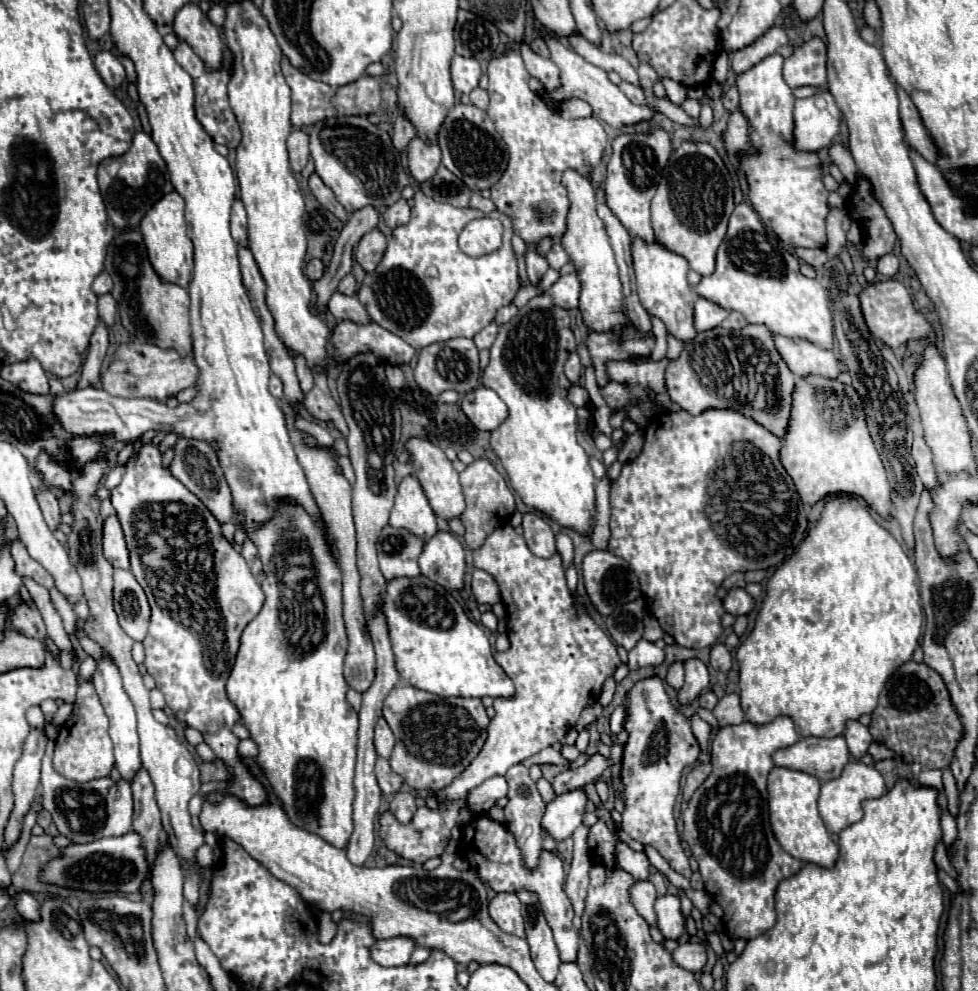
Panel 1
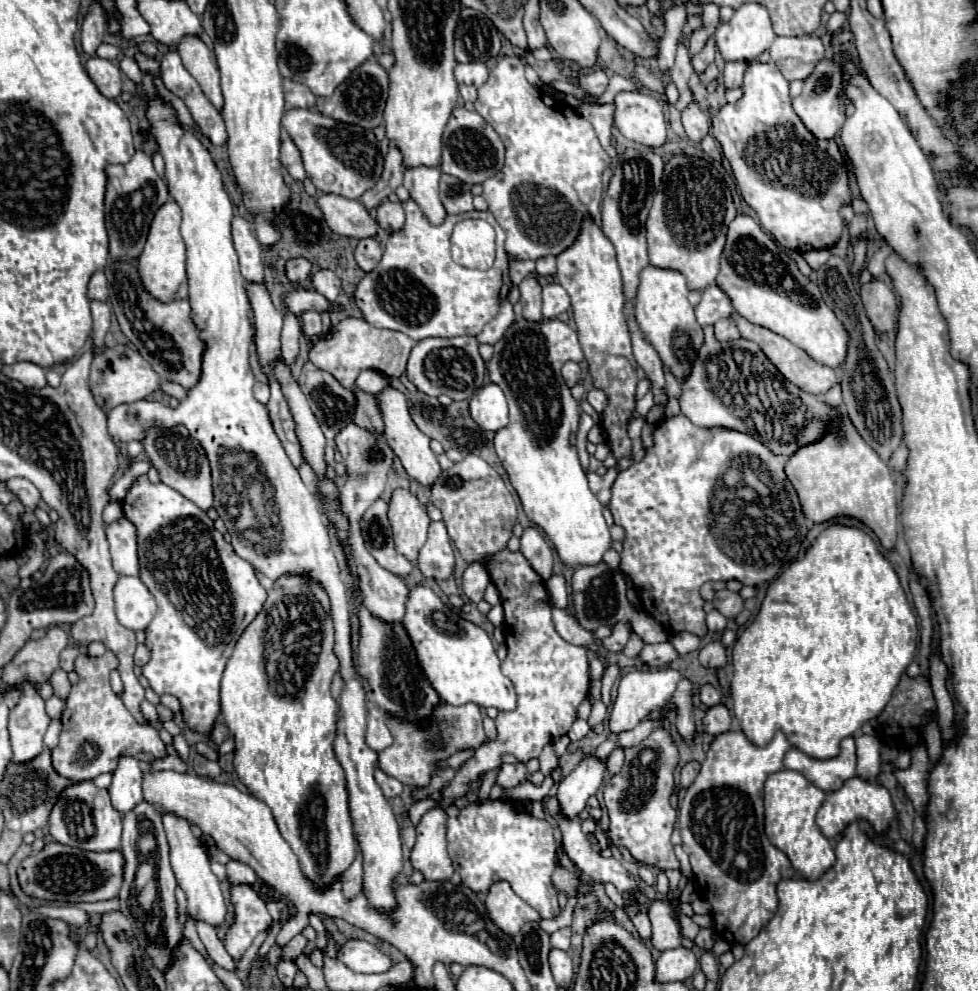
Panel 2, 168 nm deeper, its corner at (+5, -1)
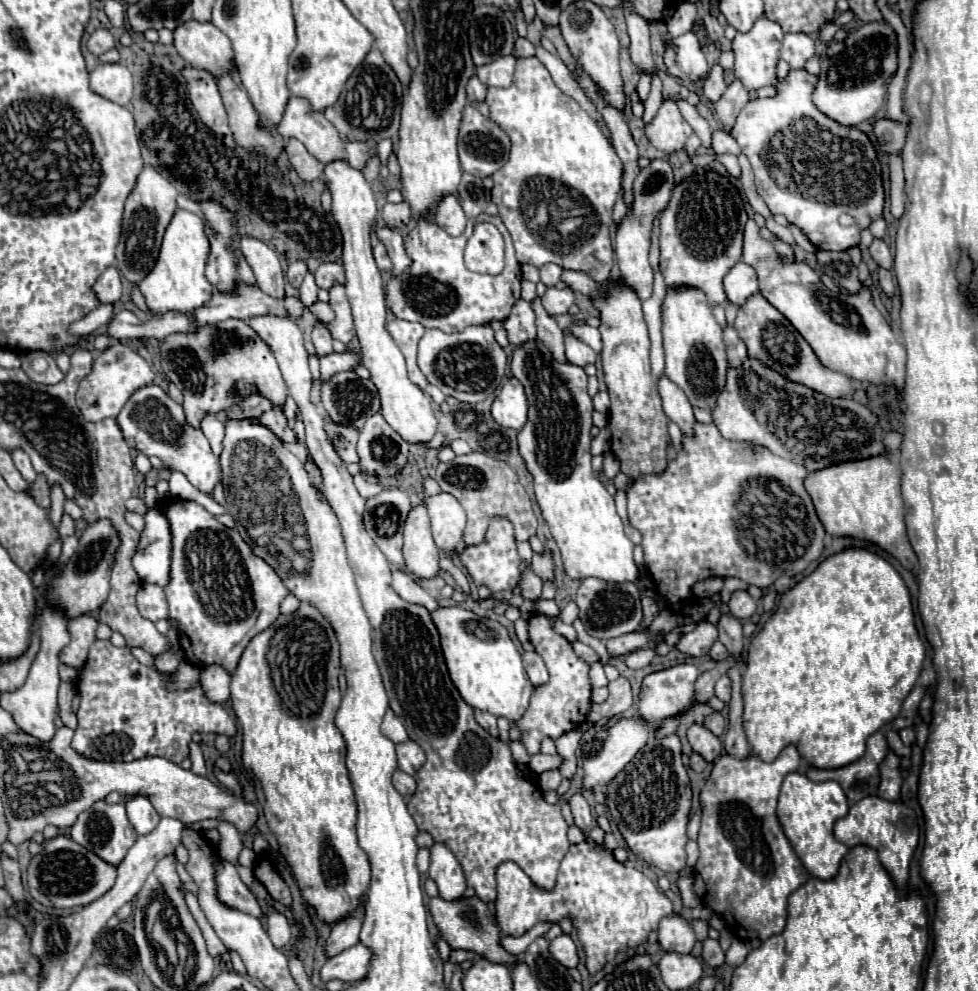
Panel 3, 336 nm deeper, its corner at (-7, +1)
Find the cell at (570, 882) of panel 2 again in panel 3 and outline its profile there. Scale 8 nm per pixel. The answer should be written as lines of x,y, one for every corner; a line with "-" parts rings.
586,841
570,847
558,871
558,883
550,891
534,885
514,861
498,865
496,881
496,921
500,929
518,937
540,921
558,923
564,917
572,919
586,953
586,969
590,975
602,971
618,951
642,945
650,931
658,929
658,921
674,913
672,901
642,871
618,863
604,845
590,847

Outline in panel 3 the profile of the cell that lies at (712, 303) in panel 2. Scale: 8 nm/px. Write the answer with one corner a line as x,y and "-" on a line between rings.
738,261
724,277
724,287
728,301
736,305
744,305
744,301
758,291
758,275
752,265

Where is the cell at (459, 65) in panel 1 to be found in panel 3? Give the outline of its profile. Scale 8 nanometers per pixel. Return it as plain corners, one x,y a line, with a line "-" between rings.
512,55
500,57
498,61
476,67
476,75
488,87
490,85
492,87
510,87
512,75
514,75
514,65
516,65
516,59

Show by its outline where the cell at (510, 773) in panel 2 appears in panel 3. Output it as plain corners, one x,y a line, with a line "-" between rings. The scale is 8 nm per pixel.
536,753
532,755
528,767
534,771
534,773
544,773
548,769
560,769
562,765
562,757
556,753
556,755
544,755
544,753

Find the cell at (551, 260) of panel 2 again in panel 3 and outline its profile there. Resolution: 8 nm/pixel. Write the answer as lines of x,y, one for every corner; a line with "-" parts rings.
548,263
548,265
542,265
542,267
540,267
540,281
542,281
546,287
558,285
560,275
562,275
562,269
560,269
558,265
554,265
554,263

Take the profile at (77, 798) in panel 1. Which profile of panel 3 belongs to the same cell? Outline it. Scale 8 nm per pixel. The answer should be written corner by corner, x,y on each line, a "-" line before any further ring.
98,801
92,805
92,809
88,809
86,813
82,813
78,817
78,821
72,825
70,837
74,841
78,841
82,847
90,849
92,853
96,853
100,859
104,859
110,865
120,865
122,859
126,857
128,849
134,845
136,841
136,831
130,825
128,817
126,817
126,809
124,803
116,803
116,805
108,805
106,801

